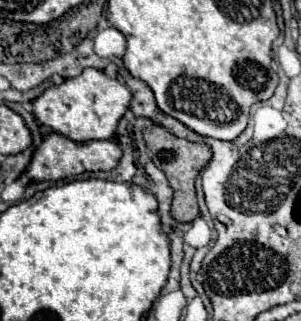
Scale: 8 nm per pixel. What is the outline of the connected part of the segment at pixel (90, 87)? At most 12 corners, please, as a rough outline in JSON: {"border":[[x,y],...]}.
{"border":[[99,69],[49,87],[35,119],[75,141],[113,139],[131,91]]}

